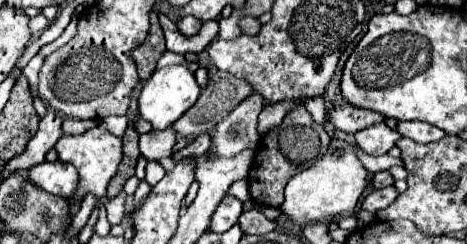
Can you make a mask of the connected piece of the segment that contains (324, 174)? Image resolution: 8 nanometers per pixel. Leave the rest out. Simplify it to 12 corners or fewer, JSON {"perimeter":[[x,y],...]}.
{"perimeter":[[339,137],[293,175],[281,211],[295,223],[351,213],[367,187]]}

